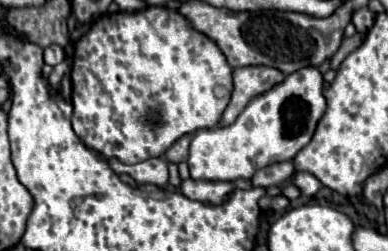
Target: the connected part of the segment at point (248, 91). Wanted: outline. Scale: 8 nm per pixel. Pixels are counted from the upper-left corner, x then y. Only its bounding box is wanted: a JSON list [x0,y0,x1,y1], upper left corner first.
[221,66,285,126]

